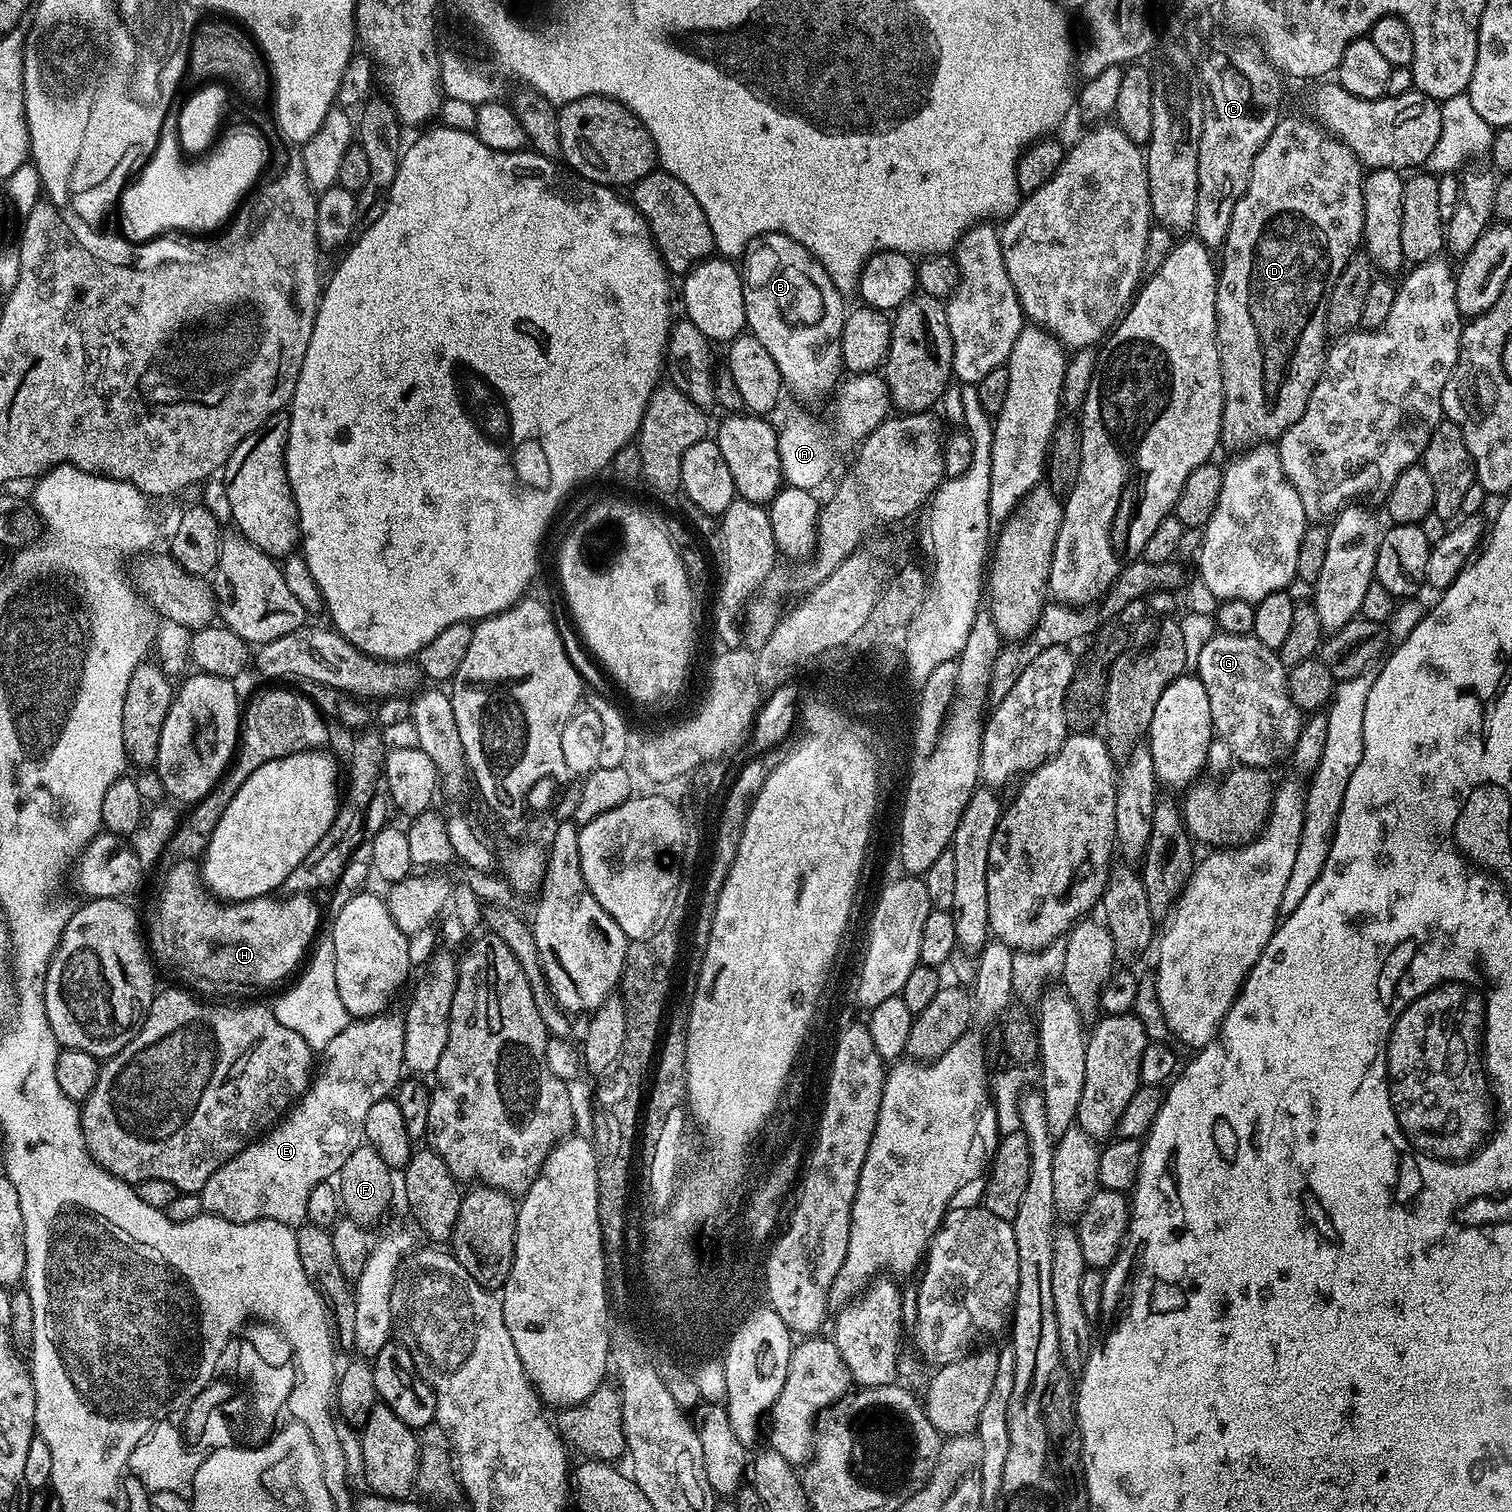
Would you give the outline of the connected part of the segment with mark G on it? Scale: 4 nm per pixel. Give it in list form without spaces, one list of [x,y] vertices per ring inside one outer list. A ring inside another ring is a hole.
[[[1223,631],[1215,634],[1198,654],[1194,672],[1202,686],[1206,686],[1215,735],[1224,739],[1241,765],[1268,770],[1295,749],[1302,713],[1288,696],[1284,663],[1273,649],[1262,646],[1256,636]]]

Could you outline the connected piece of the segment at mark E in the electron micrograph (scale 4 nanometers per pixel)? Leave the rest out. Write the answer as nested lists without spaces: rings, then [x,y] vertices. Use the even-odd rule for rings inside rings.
[[[385,1010],[376,1016],[365,1016],[363,1018],[353,1019],[342,1030],[342,1034],[338,1034],[330,1043],[322,1050],[324,1061],[319,1061],[318,1071],[313,1075],[308,1089],[305,1090],[303,1096],[292,1105],[290,1111],[279,1122],[272,1125],[267,1132],[263,1133],[259,1138],[245,1146],[234,1158],[230,1158],[230,1162],[223,1164],[218,1171],[210,1174],[210,1178],[206,1182],[206,1186],[199,1192],[200,1201],[204,1207],[204,1212],[221,1216],[224,1220],[229,1220],[235,1224],[245,1224],[246,1222],[254,1222],[255,1220],[273,1220],[274,1222],[282,1222],[289,1226],[299,1226],[307,1221],[306,1202],[310,1198],[310,1190],[314,1190],[314,1186],[318,1186],[318,1182],[323,1180],[332,1180],[341,1170],[346,1162],[346,1158],[350,1158],[350,1154],[354,1154],[354,1150],[358,1150],[360,1145],[365,1143],[364,1131],[366,1130],[366,1114],[370,1110],[370,1106],[374,1106],[374,1102],[382,1102],[389,1099],[395,1093],[398,1085],[401,1083],[402,1077],[405,1075],[404,1067],[404,1021],[403,1015],[395,1016],[392,1010]]]

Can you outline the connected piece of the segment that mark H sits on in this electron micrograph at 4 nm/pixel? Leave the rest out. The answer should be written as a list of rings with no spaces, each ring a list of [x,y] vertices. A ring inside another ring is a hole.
[[[178,860],[167,867],[168,873],[160,884],[160,897],[156,900],[156,925],[152,928],[152,940],[150,936],[150,948],[157,961],[160,959],[162,963],[196,980],[225,984],[228,988],[272,988],[301,967],[321,931],[320,908],[312,901],[311,895],[292,894],[288,896],[289,900],[279,900],[279,895],[269,894],[253,900],[224,903],[206,891],[202,868],[196,860]]]

